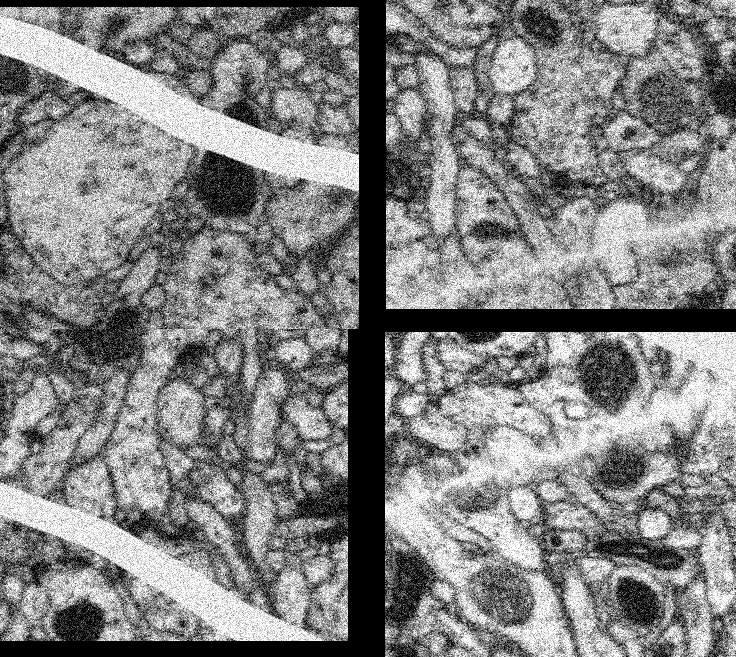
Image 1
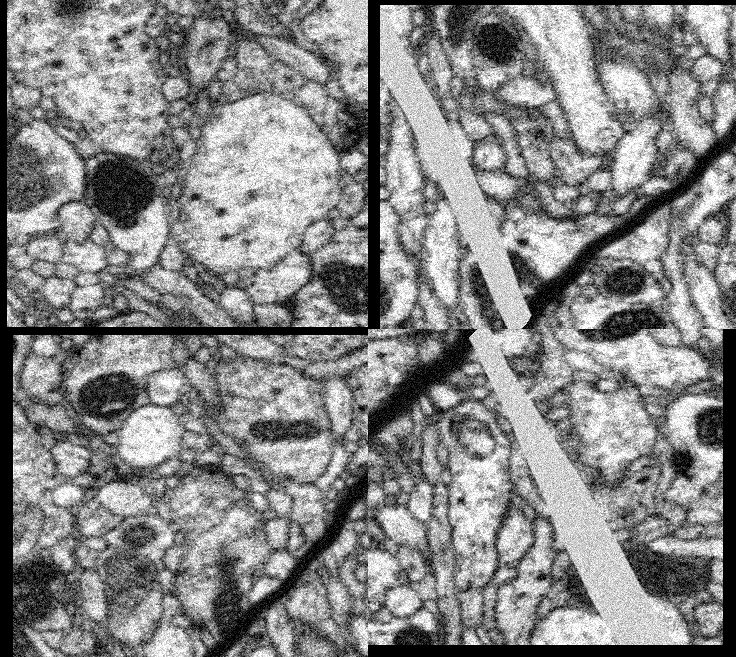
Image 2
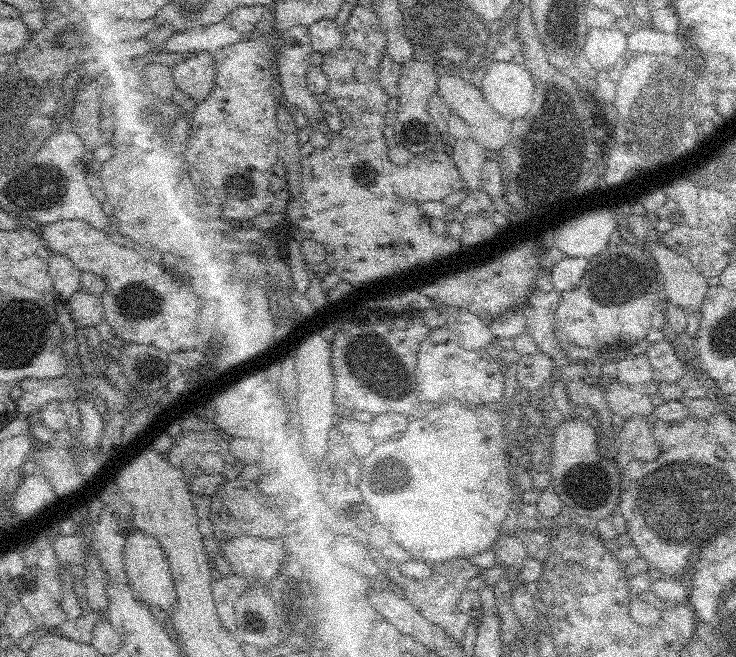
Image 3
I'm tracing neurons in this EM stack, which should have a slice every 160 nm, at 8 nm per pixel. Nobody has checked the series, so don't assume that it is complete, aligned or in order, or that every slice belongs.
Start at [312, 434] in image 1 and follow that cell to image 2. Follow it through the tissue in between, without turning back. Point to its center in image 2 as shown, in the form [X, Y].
[397, 523]

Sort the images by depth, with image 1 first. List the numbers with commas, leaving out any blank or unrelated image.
1, 2, 3

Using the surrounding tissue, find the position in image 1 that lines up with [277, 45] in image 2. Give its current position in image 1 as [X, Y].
[55, 327]

